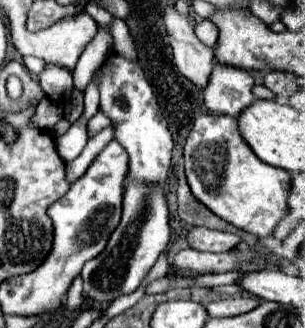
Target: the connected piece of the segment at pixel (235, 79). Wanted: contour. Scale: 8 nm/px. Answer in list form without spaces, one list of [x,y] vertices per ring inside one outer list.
[[[215,64],[207,86],[203,88],[205,106],[213,114],[227,114],[237,118],[257,98],[253,96],[253,76],[247,70],[227,68]]]

